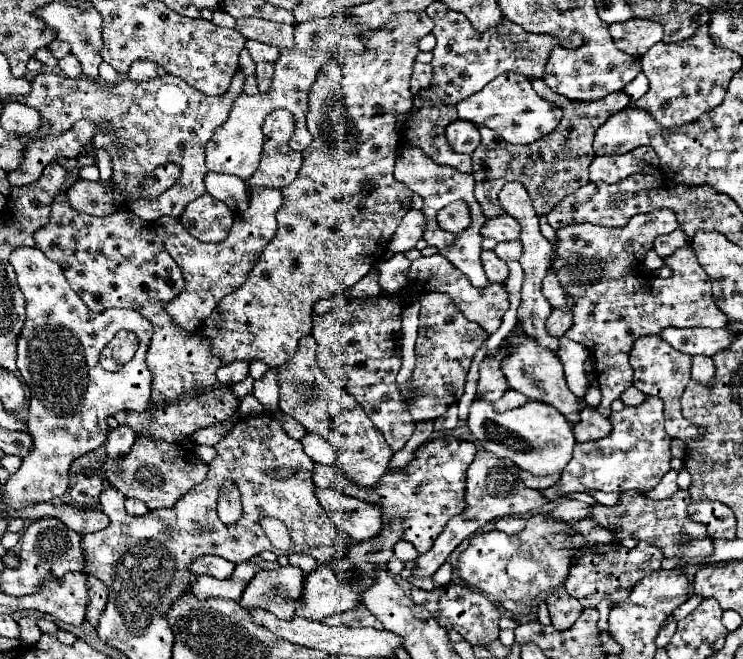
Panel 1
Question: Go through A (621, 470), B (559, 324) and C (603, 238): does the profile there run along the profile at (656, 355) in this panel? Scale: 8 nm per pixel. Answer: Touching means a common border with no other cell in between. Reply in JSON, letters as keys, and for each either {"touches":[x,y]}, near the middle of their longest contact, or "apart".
{"A":{"touches":[663,414]},"B":"apart","C":{"touches":[630,352]}}

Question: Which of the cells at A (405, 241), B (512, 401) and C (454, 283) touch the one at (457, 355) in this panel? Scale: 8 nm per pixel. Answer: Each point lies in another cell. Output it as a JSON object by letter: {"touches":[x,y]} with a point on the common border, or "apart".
{"A":"apart","B":"apart","C":{"touches":[458,309]}}

